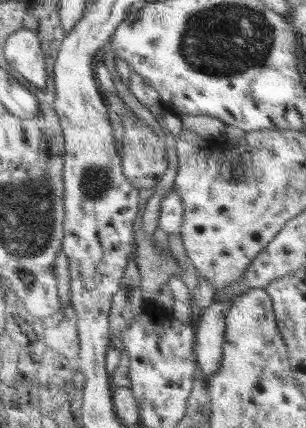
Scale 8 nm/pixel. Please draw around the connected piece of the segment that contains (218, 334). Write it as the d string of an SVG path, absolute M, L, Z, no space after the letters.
M213 300L212 305L202 312L202 323L195 328L193 351L203 378L209 378L221 367L228 305L230 302Z

